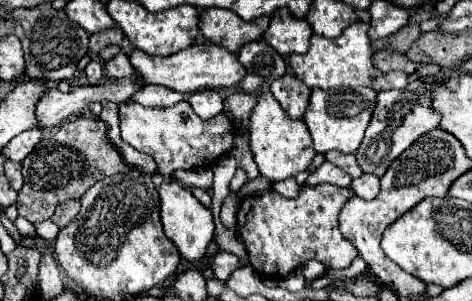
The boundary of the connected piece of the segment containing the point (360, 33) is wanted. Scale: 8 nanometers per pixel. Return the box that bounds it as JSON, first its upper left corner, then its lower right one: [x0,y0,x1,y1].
[289,23,407,91]

